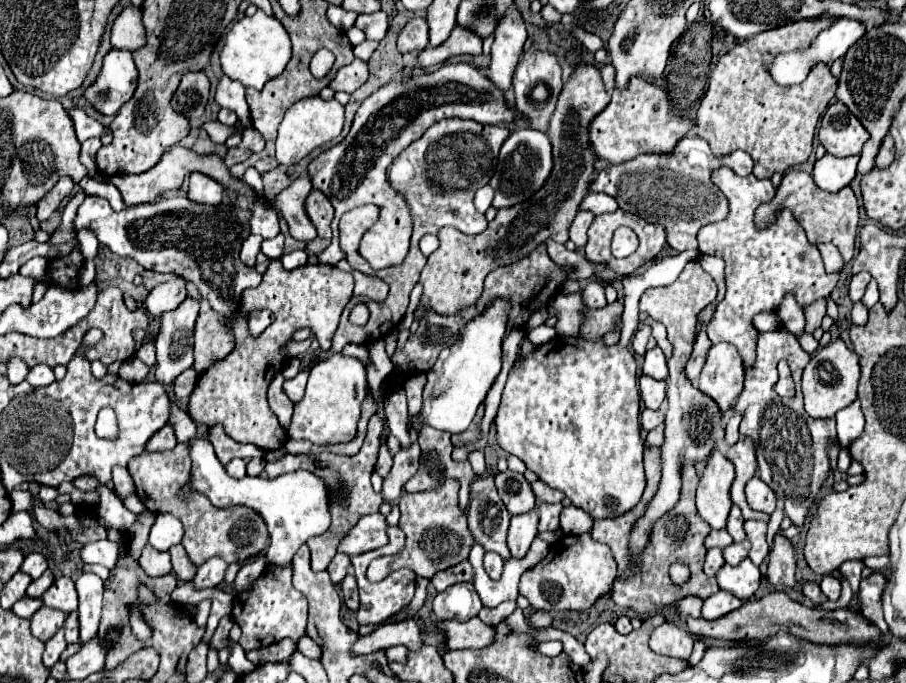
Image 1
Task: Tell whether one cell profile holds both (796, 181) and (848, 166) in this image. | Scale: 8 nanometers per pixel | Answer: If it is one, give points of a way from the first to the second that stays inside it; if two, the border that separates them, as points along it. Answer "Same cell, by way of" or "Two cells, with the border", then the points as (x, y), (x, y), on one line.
Two cells, with the border (812, 175), (815, 184), (818, 184), (819, 188), (827, 190), (827, 192), (837, 193), (840, 192), (843, 188), (849, 186)

